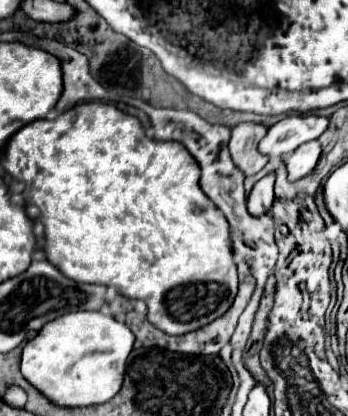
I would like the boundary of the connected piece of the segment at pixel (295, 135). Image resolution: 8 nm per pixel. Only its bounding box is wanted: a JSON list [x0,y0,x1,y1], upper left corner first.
[259,114,329,158]

